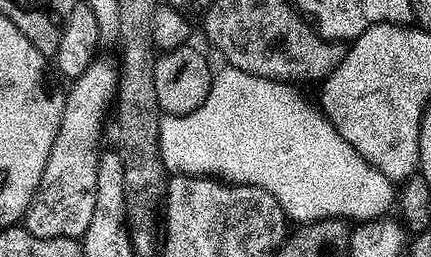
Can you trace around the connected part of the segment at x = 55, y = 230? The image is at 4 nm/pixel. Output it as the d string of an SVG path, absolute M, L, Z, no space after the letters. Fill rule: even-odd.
M103 60L97 61L82 76L78 76L67 87L62 112L62 124L58 136L54 140L54 148L50 148L50 156L46 160L46 168L42 172L42 180L38 184L36 194L32 198L28 210L24 213L22 225L24 229L39 238L75 238L83 239L86 228L90 228L90 220L94 217L94 196L98 192L98 172L96 166L100 162L101 151L95 150L92 144L98 138L98 130L102 122L102 114L106 104L117 95L118 74Z

